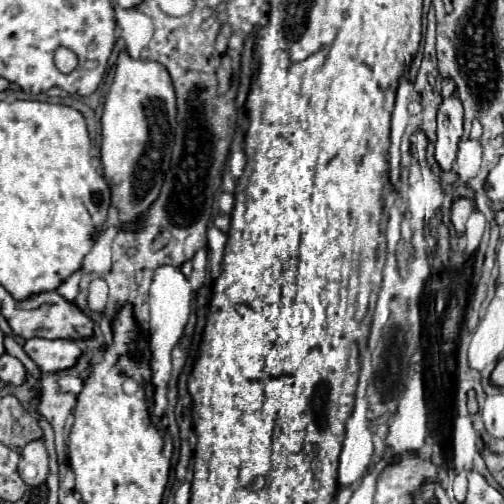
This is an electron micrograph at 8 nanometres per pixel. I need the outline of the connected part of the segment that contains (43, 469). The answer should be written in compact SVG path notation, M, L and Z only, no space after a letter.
M43 440L29 442L19 456L19 476L27 486L39 486L47 480L47 452Z

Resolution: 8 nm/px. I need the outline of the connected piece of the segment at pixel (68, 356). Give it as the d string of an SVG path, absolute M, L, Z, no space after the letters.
M31 338L25 342L23 350L45 374L71 368L83 352L75 340L65 340L65 338L57 340Z

